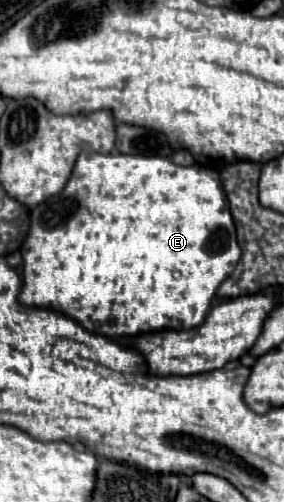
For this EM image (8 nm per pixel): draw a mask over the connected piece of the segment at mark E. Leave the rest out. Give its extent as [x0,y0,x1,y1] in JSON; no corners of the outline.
[18,151,242,339]

